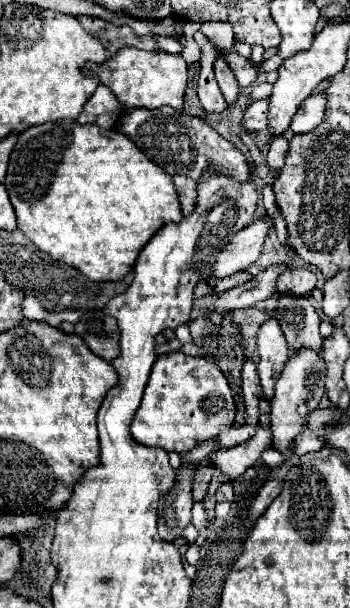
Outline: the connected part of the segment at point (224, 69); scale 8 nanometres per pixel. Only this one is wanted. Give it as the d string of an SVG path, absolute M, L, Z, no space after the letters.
M218 56L216 62L214 62L214 74L216 74L218 86L220 86L226 102L228 102L228 104L234 102L236 96L238 96L238 92L240 92L240 88L238 88L238 84L236 84L236 78L234 78L228 62L226 62L222 56Z

